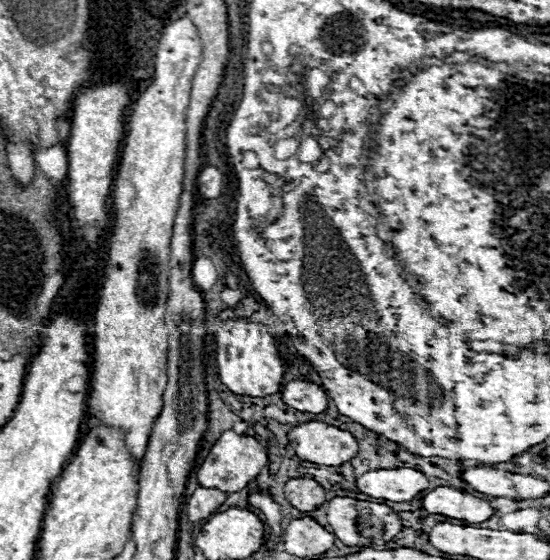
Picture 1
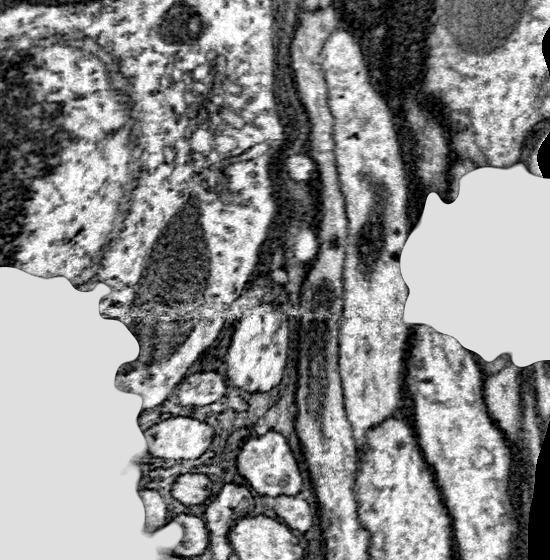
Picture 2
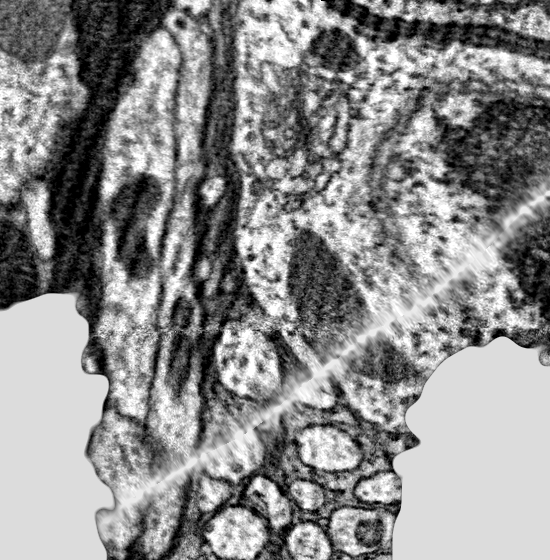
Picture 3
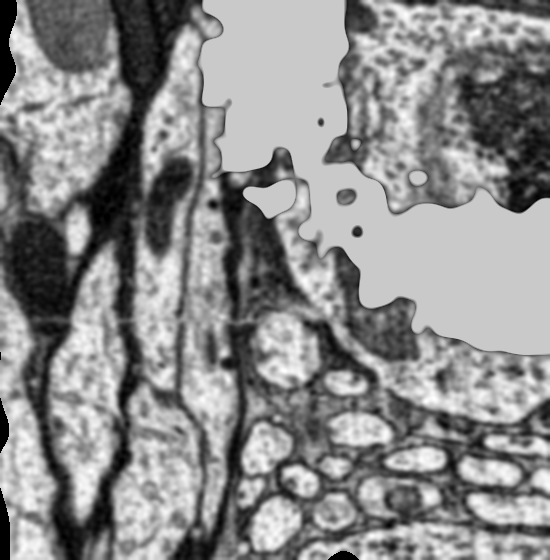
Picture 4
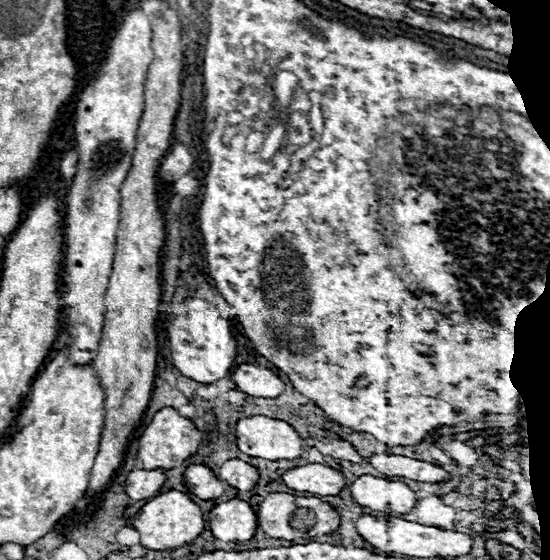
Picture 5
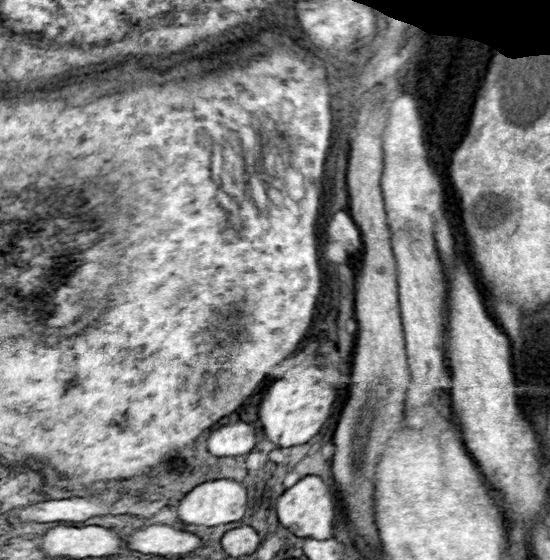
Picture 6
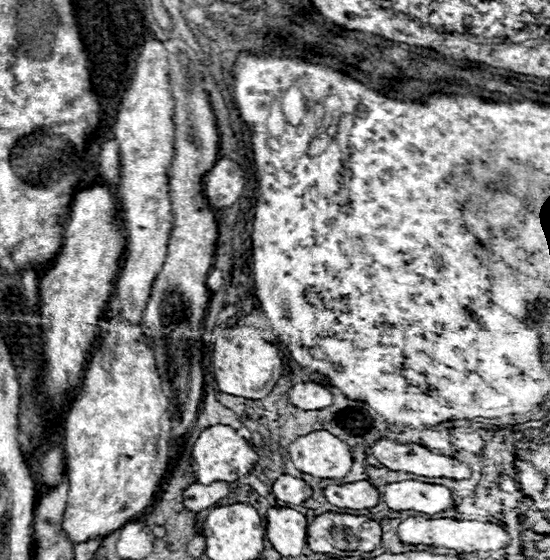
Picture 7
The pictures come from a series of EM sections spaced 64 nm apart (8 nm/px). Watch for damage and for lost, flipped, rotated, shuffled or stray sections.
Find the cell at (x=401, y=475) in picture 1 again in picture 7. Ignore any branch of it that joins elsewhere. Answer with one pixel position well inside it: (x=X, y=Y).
(x=359, y=495)

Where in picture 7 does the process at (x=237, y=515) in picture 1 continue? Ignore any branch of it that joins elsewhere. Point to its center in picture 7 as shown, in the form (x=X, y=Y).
(x=231, y=535)

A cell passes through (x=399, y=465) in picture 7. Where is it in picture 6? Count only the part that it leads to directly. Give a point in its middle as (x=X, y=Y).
(x=72, y=511)

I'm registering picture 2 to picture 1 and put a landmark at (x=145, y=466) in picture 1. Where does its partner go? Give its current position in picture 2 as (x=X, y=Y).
(x=355, y=473)

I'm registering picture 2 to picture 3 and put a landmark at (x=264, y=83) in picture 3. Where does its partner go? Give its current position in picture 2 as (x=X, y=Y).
(x=246, y=72)

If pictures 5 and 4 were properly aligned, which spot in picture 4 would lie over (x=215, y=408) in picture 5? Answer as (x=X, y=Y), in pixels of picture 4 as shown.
(x=305, y=412)

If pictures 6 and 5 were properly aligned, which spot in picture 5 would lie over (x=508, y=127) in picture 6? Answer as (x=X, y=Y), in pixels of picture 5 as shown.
(x=26, y=39)

